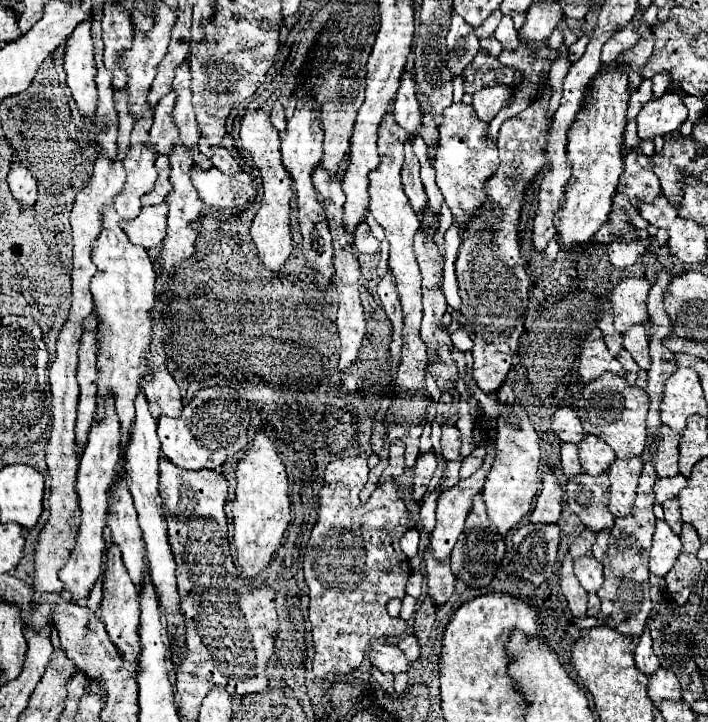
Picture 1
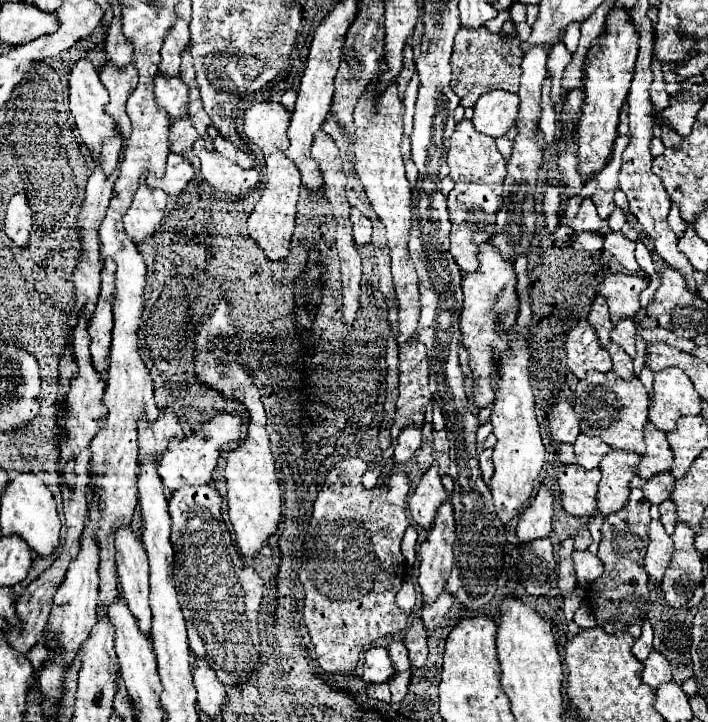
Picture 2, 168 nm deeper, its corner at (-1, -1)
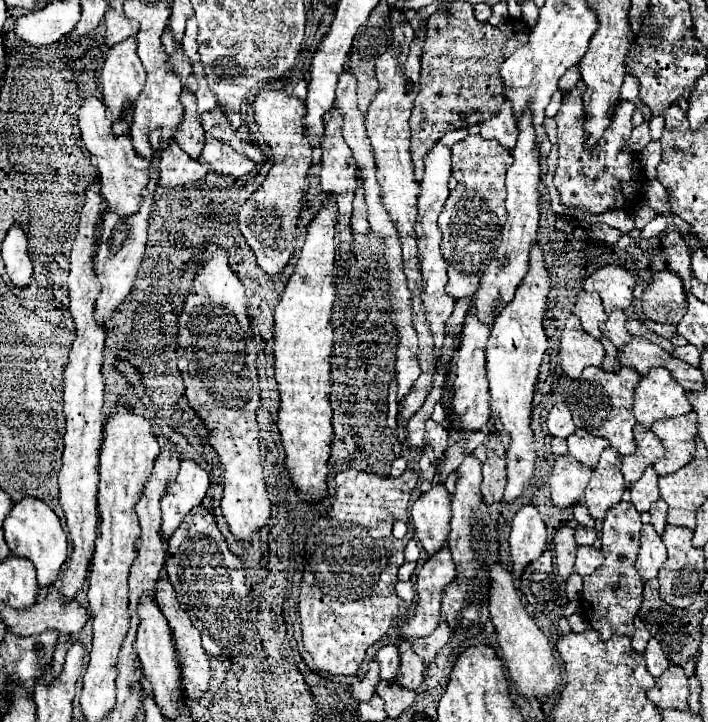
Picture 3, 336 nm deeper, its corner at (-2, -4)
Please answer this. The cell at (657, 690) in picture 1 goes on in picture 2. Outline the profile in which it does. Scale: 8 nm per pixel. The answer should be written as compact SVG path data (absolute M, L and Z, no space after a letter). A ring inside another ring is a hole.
M652 651L648 659L644 661L644 671L642 671L642 681L650 685L652 689L658 689L658 685L672 681L672 671L668 659L664 659L662 653Z

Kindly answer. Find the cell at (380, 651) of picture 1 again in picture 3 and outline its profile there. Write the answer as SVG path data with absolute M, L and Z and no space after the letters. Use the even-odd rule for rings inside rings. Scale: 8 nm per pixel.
M373 658L373 660L369 660L369 670L367 670L365 678L359 684L351 686L351 694L357 702L367 702L375 694L377 684L379 684L379 662L375 662L375 658Z

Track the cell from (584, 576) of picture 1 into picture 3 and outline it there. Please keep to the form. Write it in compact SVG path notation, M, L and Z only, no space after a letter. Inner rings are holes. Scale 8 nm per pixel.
M579 546L577 548L577 560L575 560L575 572L579 576L593 574L603 562L603 554L593 546Z

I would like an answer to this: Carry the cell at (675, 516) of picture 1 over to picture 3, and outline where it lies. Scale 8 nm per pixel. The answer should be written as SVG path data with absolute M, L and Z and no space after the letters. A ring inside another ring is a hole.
M657 500L649 512L651 512L651 524L655 526L655 532L661 536L665 526L667 526L667 504L665 504L665 500Z

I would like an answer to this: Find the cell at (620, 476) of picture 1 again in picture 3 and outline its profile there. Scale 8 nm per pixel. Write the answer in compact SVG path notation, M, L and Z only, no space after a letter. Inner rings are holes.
M607 448L585 490L585 506L595 520L603 520L607 510L621 502L625 490L625 480L621 476L621 454L615 448Z

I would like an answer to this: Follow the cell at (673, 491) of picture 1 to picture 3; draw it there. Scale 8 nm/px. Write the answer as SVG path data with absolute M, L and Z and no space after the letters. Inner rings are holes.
M649 466L645 470L645 474L641 476L641 480L633 482L629 486L631 490L631 502L635 504L635 508L639 512L647 512L651 508L653 502L657 502L661 496L659 496L659 486L657 486L657 472L653 466Z

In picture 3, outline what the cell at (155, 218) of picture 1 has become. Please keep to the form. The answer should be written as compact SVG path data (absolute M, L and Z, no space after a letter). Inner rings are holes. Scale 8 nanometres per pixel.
M99 96L83 98L83 104L79 106L79 128L81 128L81 140L97 164L101 176L101 194L107 200L109 210L113 210L119 216L137 214L143 202L143 190L149 182L149 162L141 160L133 152L129 134L123 136L113 134L113 120L107 116L107 106Z

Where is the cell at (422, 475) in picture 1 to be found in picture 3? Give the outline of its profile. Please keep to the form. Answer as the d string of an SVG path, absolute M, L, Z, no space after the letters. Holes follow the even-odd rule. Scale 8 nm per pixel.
M437 482L429 492L421 494L411 508L417 538L429 556L433 556L449 536L449 504L451 496L445 484Z

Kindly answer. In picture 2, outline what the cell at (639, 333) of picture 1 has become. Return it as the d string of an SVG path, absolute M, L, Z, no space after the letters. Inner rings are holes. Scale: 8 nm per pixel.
M624 317L624 321L618 321L612 329L610 339L614 343L618 343L630 357L636 355L636 347L634 347L634 337L636 337L636 323L630 317Z

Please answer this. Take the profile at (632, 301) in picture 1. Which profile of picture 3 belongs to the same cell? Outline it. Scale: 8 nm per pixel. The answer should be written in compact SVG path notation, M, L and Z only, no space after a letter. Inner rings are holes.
M603 266L589 278L585 278L583 288L587 292L597 292L603 300L605 312L613 312L615 308L625 310L633 304L633 288L637 280L621 266Z

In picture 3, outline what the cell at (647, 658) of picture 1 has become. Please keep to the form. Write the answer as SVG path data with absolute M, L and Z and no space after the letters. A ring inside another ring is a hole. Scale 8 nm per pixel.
M635 620L635 636L631 638L631 644L633 644L633 650L635 652L639 652L639 654L643 654L645 652L645 646L647 646L647 642L649 642L649 638L651 638L651 634L649 634L649 630L643 626L643 622L639 622L639 620Z

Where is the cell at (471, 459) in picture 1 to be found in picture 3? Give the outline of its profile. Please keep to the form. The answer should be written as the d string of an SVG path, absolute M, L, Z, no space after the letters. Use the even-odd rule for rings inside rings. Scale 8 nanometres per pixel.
M498 431L489 434L487 462L483 464L481 494L487 504L501 502L505 490L505 448L499 442Z

